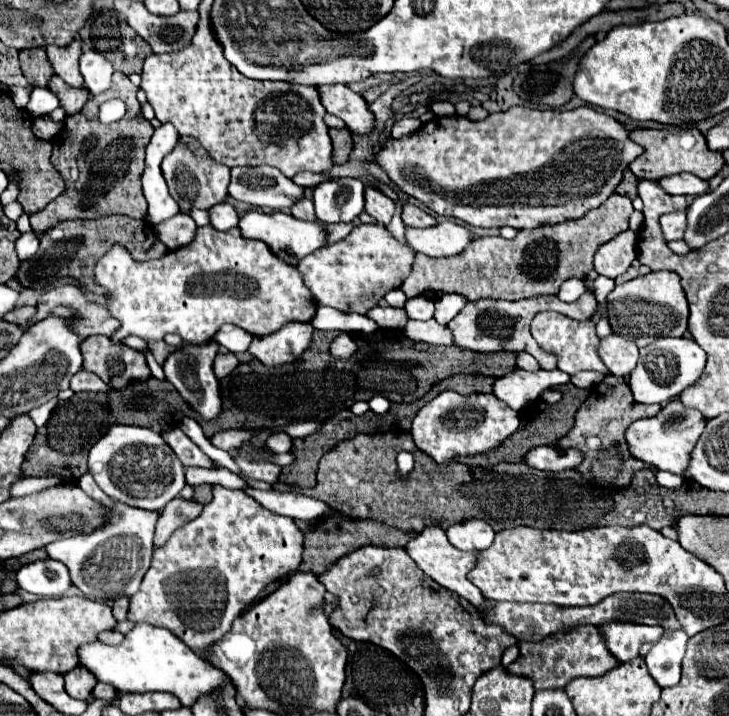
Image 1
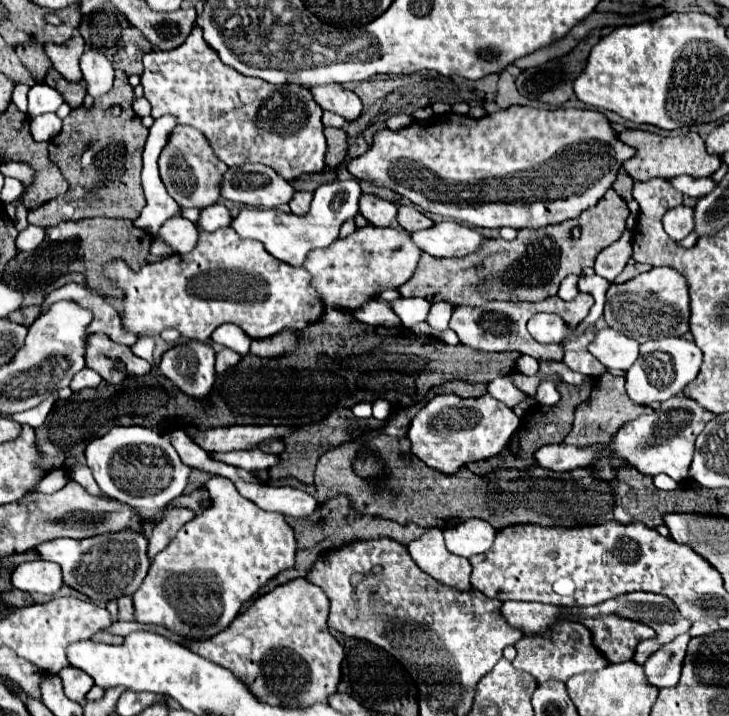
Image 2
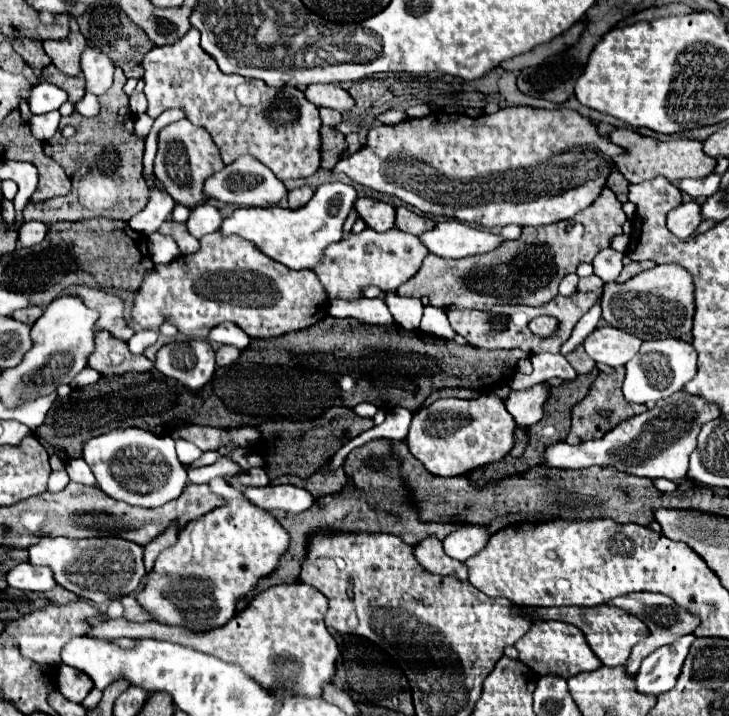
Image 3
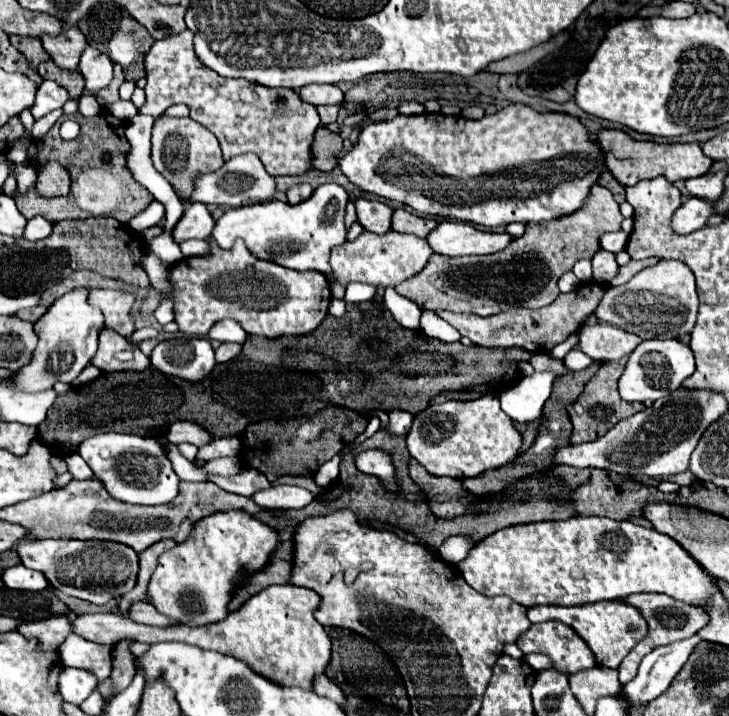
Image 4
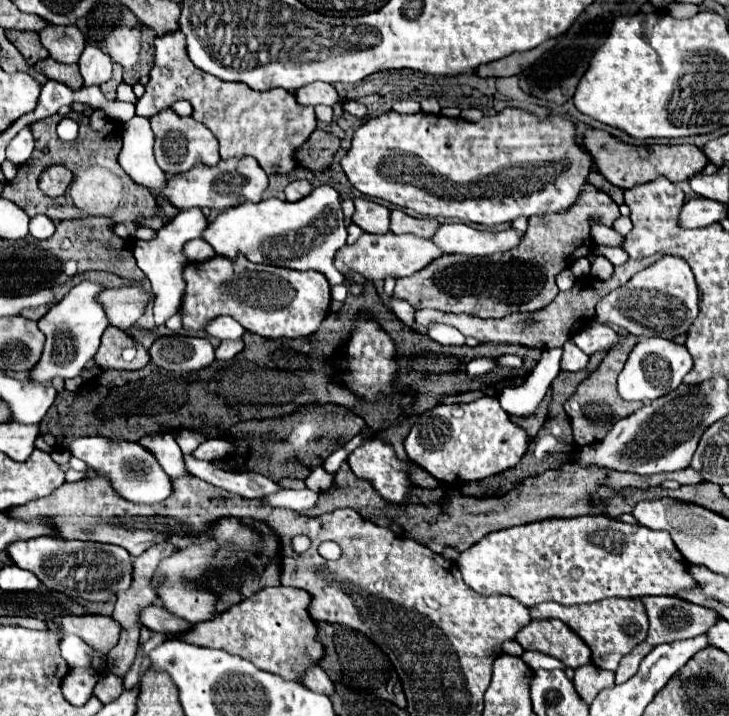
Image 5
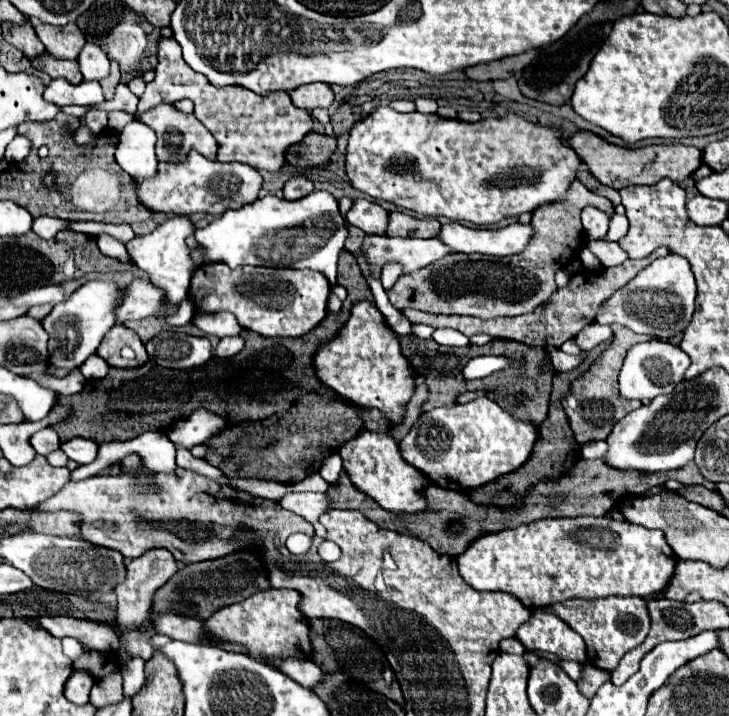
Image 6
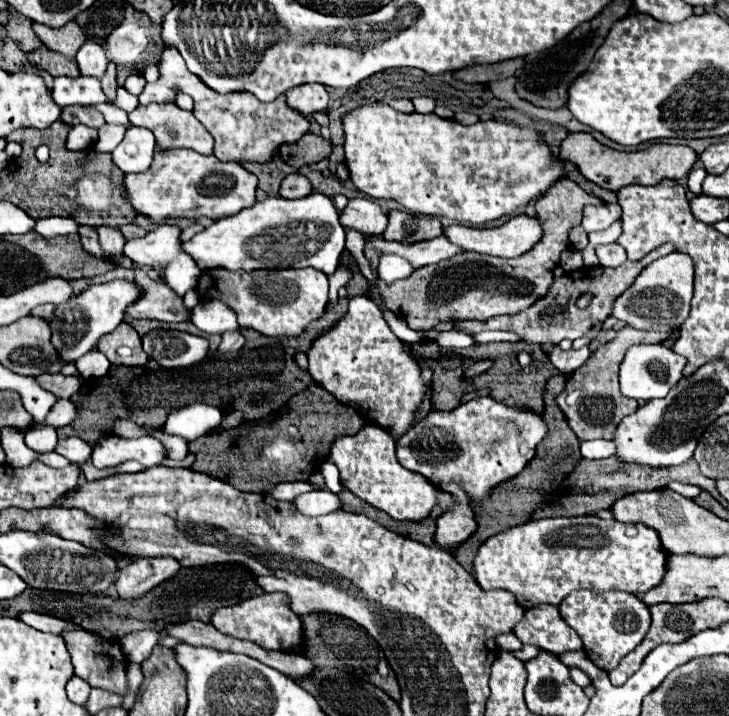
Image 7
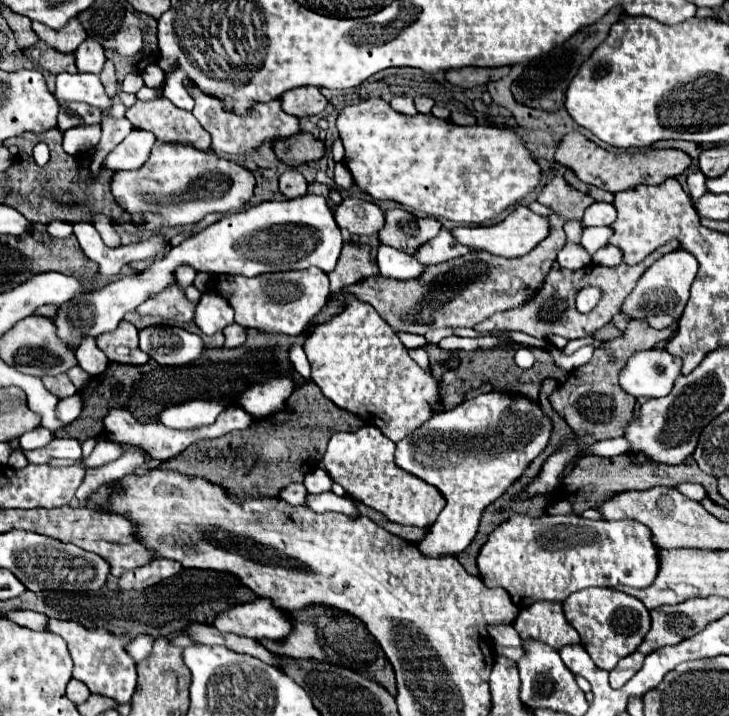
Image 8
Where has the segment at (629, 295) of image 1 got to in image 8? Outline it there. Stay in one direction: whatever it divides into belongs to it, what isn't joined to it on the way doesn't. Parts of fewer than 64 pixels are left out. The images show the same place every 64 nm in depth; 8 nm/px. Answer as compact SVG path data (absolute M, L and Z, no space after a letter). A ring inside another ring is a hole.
M674 250L668 256L658 258L656 264L652 264L644 276L638 280L632 294L624 300L622 312L630 314L636 320L646 320L652 328L664 328L676 322L682 316L682 310L688 302L690 284L694 282L694 276L698 272L698 260L686 252L686 250Z

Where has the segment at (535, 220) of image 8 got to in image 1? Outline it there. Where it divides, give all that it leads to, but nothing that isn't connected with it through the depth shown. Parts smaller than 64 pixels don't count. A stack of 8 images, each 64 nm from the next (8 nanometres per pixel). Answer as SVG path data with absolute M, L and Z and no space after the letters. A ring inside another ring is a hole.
M442 220L430 228L406 228L406 240L416 252L440 258L460 254L474 238L466 226Z

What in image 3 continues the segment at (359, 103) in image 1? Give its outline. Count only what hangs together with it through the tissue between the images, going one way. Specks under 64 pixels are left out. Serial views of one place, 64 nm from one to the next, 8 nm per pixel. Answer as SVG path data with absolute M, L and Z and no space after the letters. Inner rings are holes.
M310 84L304 90L304 96L318 108L326 106L326 108L334 108L340 112L354 108L352 96L338 84Z

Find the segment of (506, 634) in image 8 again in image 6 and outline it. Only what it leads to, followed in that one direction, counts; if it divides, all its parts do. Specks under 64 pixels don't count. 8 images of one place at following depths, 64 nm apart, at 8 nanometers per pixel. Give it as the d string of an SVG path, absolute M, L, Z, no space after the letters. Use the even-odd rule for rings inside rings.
M504 638L500 642L500 648L504 652L508 652L508 654L524 654L524 646L516 638Z

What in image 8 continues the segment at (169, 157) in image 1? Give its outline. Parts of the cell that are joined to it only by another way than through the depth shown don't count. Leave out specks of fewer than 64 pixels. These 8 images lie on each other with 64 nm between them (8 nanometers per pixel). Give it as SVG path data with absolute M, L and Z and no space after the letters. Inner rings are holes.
M166 98L158 100L136 100L128 110L126 118L134 128L152 132L160 142L190 144L198 150L210 148L210 134L200 126L192 112L172 106Z

